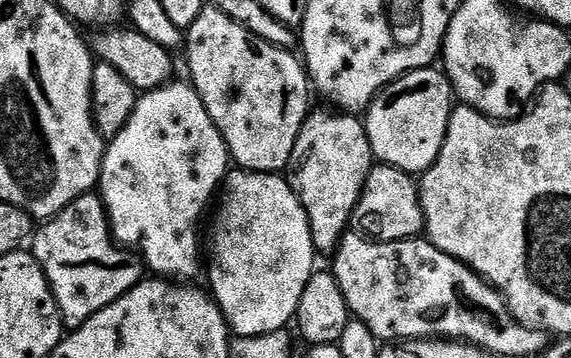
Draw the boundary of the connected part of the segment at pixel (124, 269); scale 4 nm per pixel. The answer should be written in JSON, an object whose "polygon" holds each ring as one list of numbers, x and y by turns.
{"polygon":[[91,191,76,198,39,229,42,230,39,233,37,230,32,237,32,252,54,292,58,312,62,314,67,330,79,329,89,317,120,299,143,280,143,266,116,244,106,217,106,207,97,192]]}

